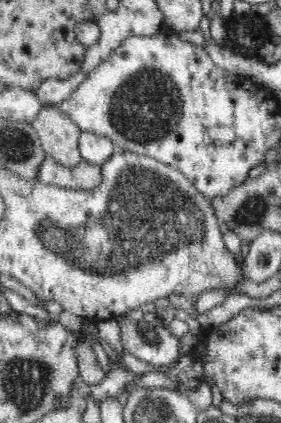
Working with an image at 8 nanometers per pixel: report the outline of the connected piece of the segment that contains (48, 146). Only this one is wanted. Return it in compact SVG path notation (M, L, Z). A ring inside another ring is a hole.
M44 105L31 123L47 157L57 162L77 164L83 160L78 149L80 128L61 107Z

